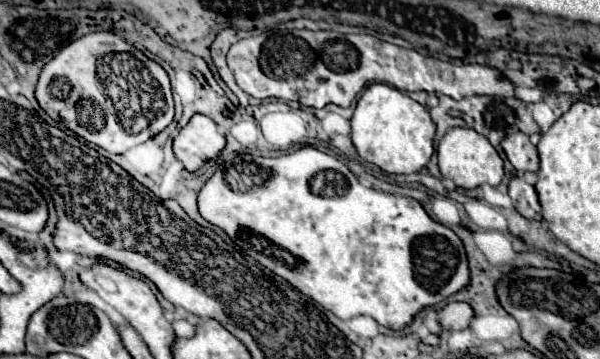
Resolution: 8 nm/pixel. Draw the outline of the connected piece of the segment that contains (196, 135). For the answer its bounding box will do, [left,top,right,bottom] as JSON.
[174,115,224,173]

